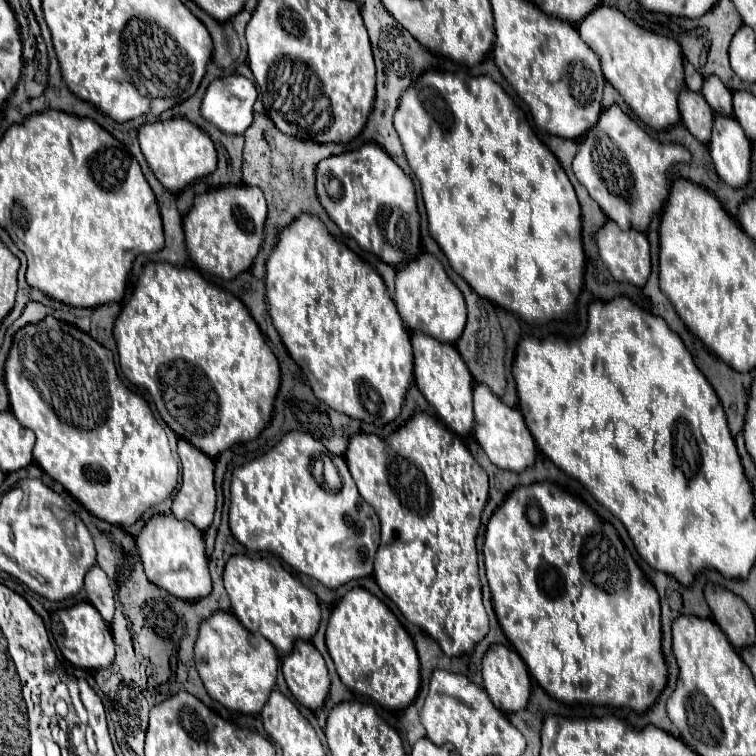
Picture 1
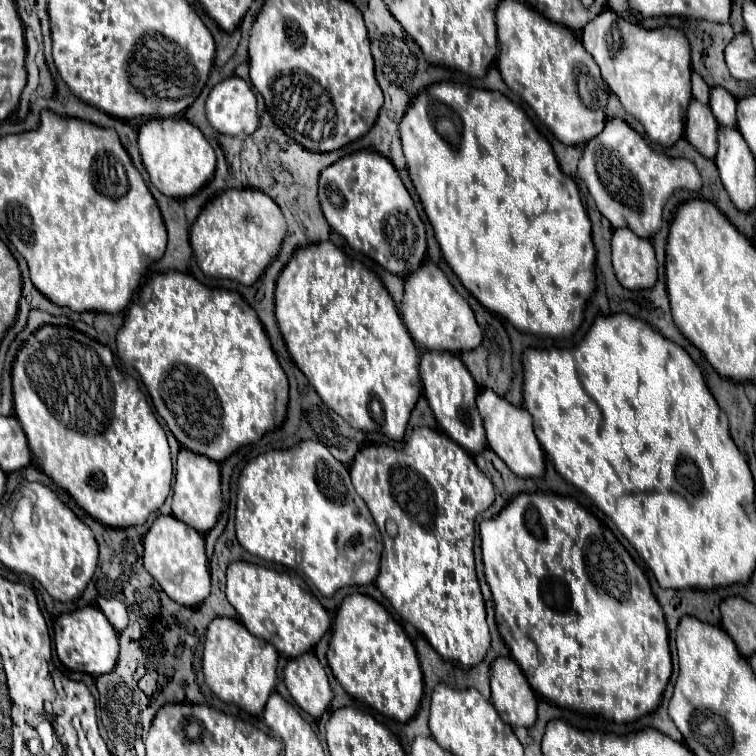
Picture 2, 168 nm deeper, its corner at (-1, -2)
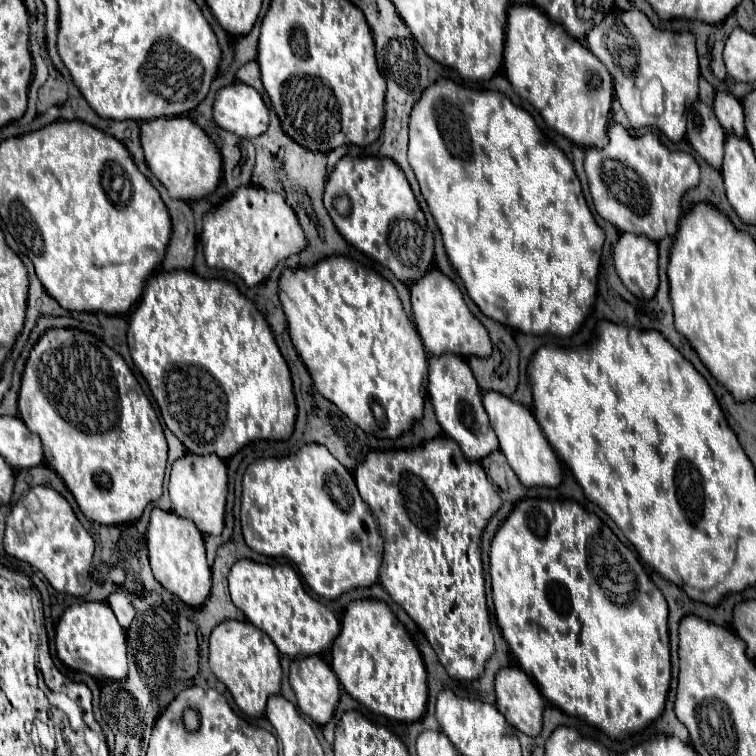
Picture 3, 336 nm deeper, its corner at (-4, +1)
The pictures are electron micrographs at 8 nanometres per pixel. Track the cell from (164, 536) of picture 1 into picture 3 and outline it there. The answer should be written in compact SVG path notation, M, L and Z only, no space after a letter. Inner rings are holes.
M152 509L150 525L146 531L150 567L156 581L170 593L180 597L190 607L200 607L210 593L210 565L206 561L204 535L192 521L178 517L172 511Z

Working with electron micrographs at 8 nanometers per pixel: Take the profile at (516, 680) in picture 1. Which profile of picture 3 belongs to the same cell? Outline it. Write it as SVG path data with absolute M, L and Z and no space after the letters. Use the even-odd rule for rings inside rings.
M504 667L498 671L496 707L518 731L532 737L540 733L544 699L520 667Z

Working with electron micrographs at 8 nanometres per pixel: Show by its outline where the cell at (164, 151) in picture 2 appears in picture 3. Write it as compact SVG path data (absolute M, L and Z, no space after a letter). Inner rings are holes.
M164 117L142 123L142 149L150 171L174 199L196 201L210 195L218 181L222 159L212 139L190 117Z

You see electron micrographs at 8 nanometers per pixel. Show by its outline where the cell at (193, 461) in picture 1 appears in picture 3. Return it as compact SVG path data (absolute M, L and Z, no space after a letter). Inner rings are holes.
M186 453L172 465L170 473L170 499L172 511L180 517L192 519L204 535L220 535L224 529L224 507L226 507L226 465L216 455Z

